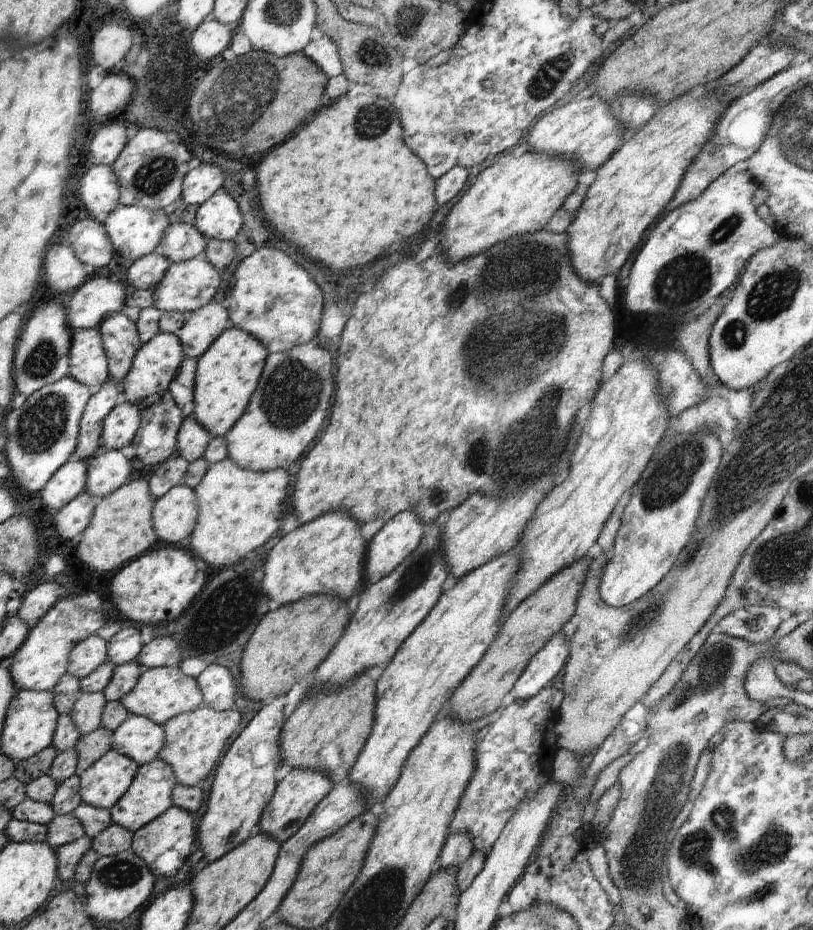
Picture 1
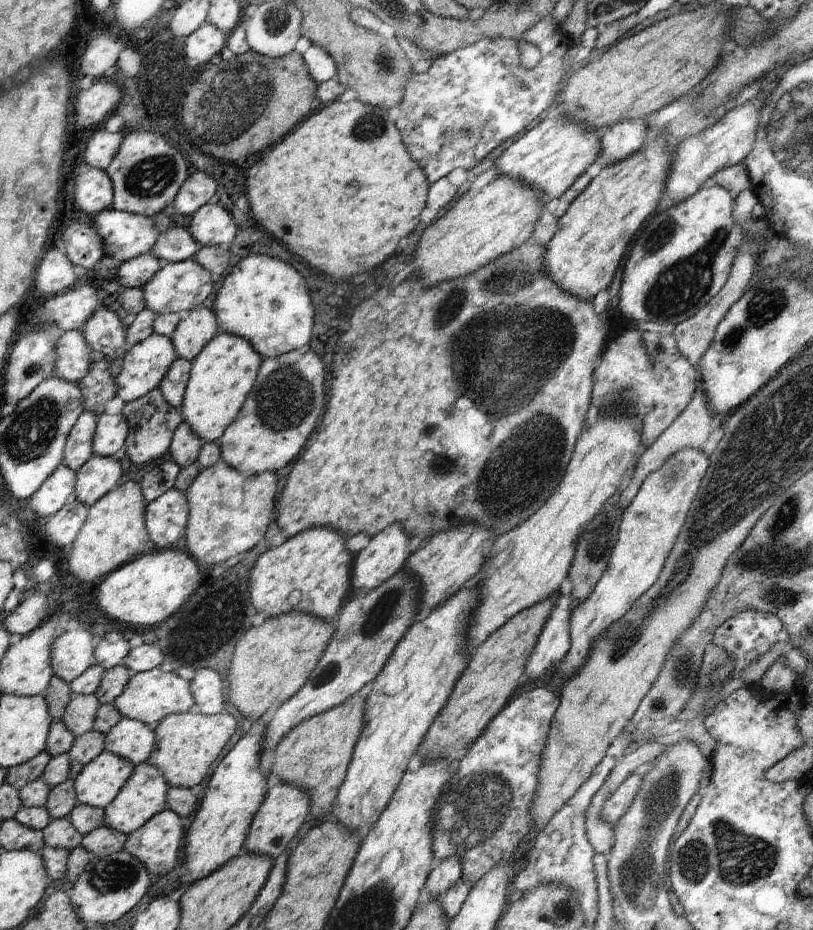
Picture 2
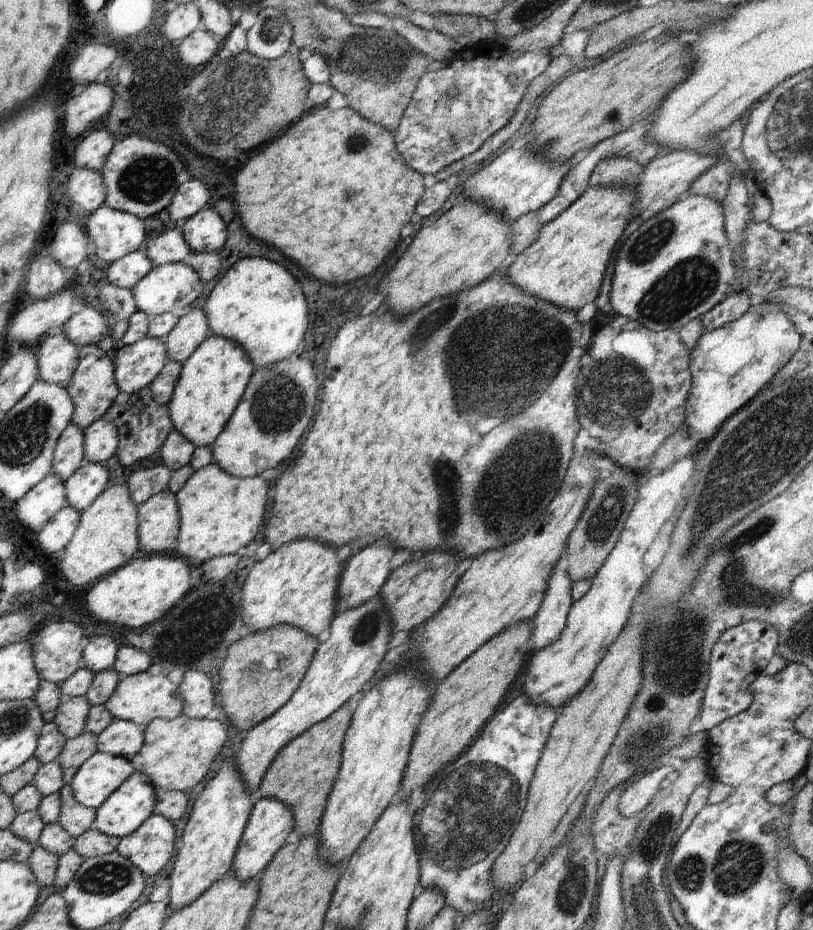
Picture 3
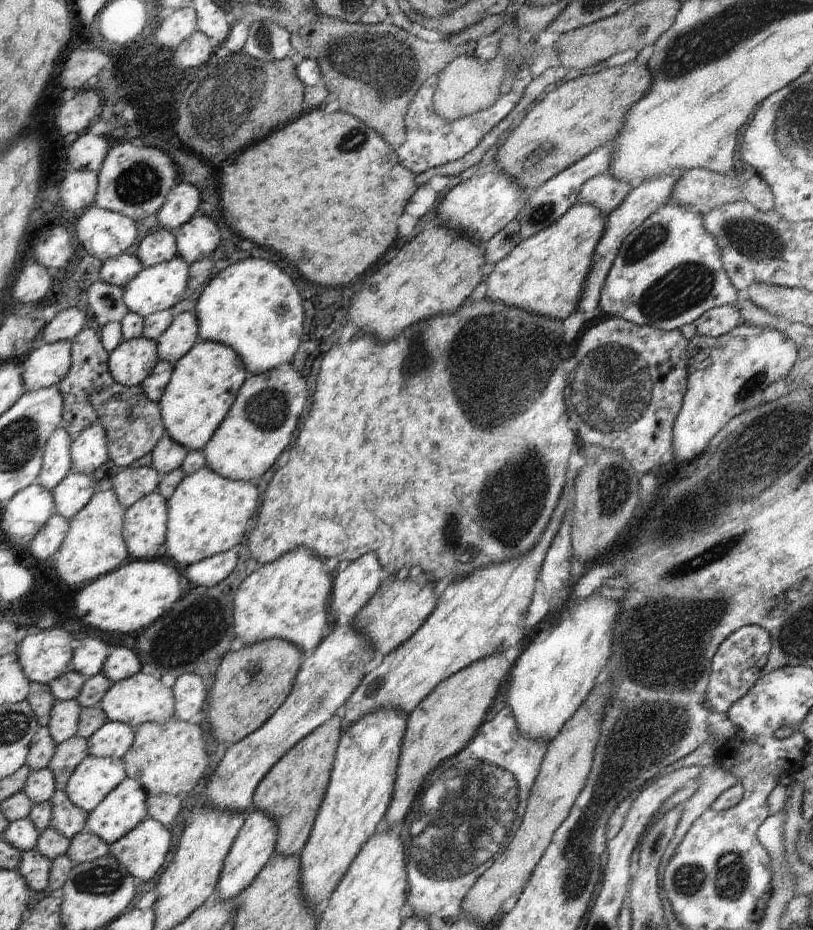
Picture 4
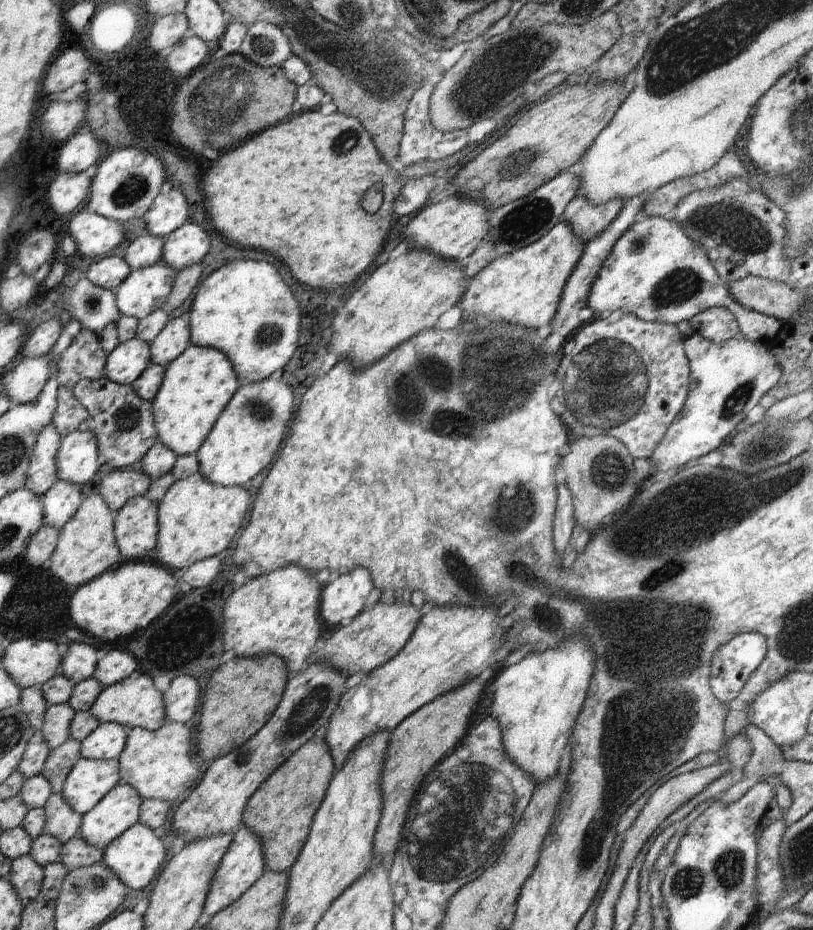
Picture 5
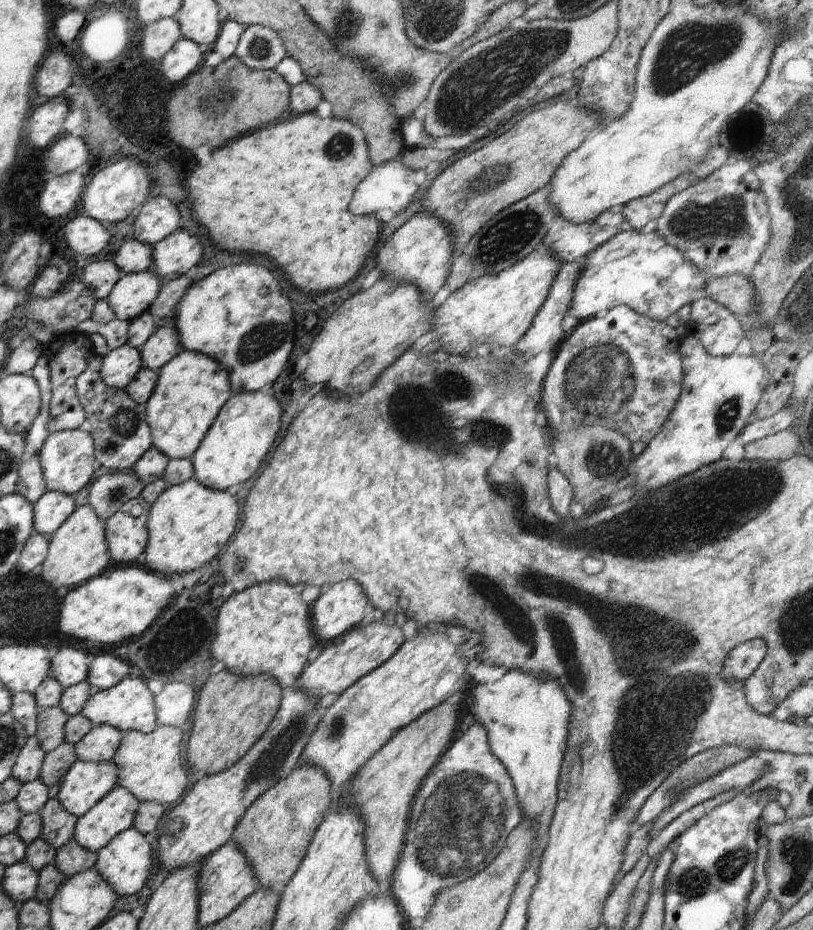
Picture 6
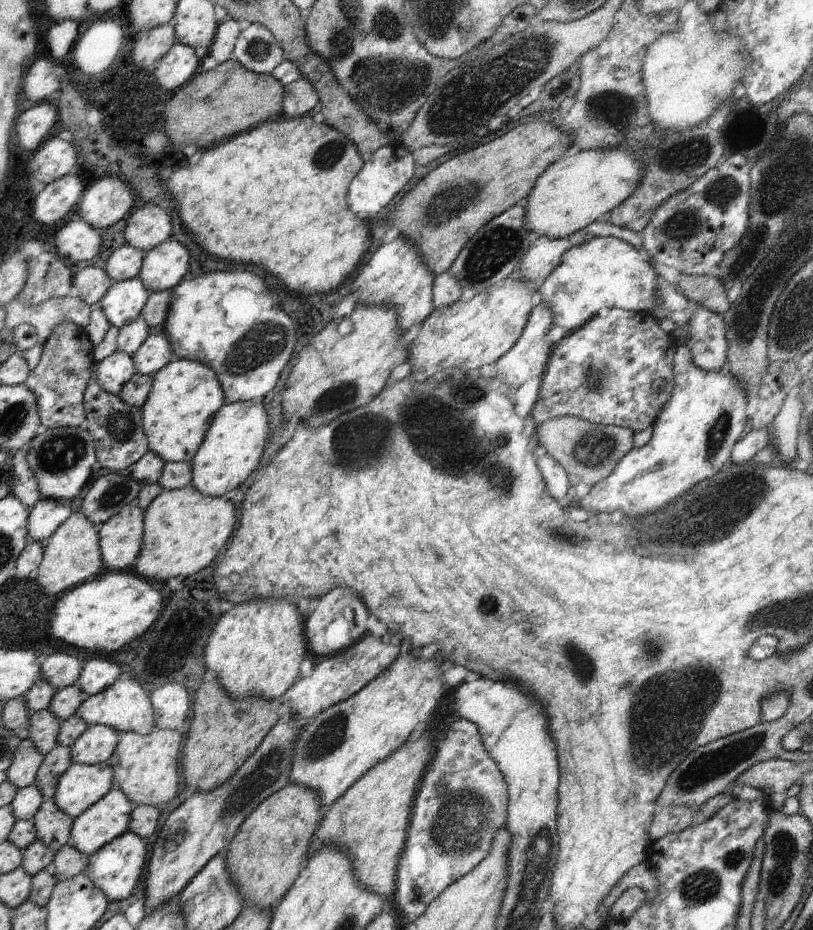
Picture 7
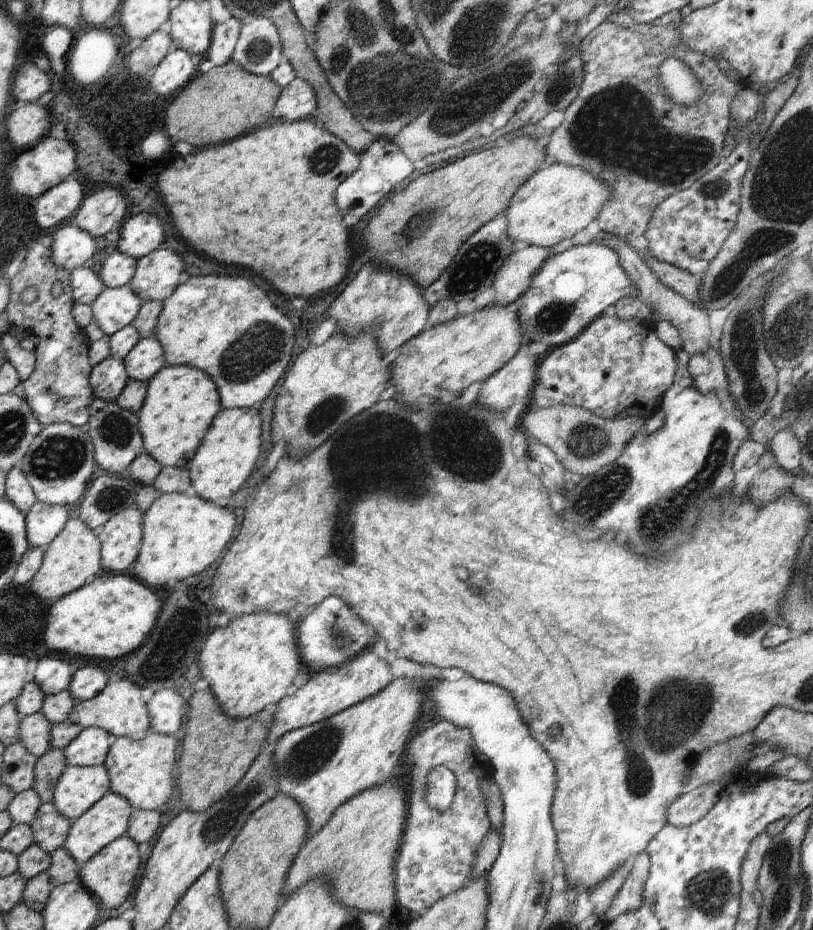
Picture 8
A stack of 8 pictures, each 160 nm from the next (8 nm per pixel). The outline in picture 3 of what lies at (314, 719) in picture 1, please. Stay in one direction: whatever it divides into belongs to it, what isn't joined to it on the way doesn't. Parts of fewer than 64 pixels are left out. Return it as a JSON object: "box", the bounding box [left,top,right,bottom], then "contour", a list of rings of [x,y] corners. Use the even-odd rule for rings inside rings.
{"box":[259,705,352,838],"contour":[[[342,705],[326,720],[291,740],[276,755],[260,783],[259,790],[264,798],[279,800],[291,810],[293,830],[300,838],[315,836],[319,832],[320,821],[341,765],[343,740],[352,715],[351,710]]]}

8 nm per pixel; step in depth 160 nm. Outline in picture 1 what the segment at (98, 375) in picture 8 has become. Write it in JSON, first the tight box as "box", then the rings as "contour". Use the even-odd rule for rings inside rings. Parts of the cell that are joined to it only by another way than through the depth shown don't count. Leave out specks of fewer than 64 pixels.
{"box":[121,332,186,403],"contour":[[[159,332],[145,342],[134,355],[130,370],[124,378],[121,399],[123,402],[138,403],[153,394],[162,394],[174,380],[178,367],[186,358],[179,338],[172,333]]]}

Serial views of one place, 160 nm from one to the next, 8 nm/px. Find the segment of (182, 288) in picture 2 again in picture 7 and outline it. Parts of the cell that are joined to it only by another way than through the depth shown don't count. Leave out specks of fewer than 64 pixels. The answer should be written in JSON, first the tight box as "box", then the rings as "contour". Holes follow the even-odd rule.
{"box":[92,277,149,328],"contour":[[[138,277],[115,282],[92,310],[100,308],[112,326],[122,328],[141,316],[149,294]]]}

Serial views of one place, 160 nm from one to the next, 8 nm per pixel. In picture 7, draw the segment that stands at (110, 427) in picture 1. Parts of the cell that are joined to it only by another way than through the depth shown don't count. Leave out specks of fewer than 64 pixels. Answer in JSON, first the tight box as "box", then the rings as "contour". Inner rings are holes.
{"box":[26,427,98,501],"contour":[[[56,427],[47,429],[43,434],[34,437],[28,446],[26,455],[27,463],[35,474],[42,499],[72,501],[82,492],[82,488],[88,484],[93,469],[98,465],[93,436],[90,434],[90,431],[85,431],[80,427]]]}

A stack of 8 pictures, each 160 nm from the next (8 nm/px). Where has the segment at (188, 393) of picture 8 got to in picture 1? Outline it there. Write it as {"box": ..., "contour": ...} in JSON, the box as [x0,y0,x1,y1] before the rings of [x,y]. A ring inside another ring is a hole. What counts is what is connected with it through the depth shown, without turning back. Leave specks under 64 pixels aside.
{"box":[192,326,269,437],"contour":[[[232,326],[222,331],[198,359],[192,416],[212,437],[225,437],[244,414],[250,397],[259,386],[260,375],[269,353],[257,338]]]}

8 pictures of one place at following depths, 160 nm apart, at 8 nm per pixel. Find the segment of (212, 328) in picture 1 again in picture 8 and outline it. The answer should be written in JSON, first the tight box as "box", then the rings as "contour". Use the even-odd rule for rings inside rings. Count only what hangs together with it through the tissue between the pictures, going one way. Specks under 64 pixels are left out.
{"box":[122,338,166,383],"contour":[[[141,338],[122,362],[129,380],[146,383],[166,365],[164,350],[156,338]]]}

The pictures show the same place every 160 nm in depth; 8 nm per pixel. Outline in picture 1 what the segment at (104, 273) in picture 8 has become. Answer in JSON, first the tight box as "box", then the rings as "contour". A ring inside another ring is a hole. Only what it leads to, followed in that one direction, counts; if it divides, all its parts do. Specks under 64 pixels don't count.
{"box":[155,223,207,263],"contour":[[[187,223],[169,224],[155,252],[173,263],[202,257],[207,238],[196,227]]]}

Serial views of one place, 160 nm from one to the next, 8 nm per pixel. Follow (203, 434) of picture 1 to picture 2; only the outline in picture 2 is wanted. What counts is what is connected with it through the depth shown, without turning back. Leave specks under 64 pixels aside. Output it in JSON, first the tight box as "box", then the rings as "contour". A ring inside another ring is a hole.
{"box":[167,422,204,468],"contour":[[[182,422],[174,431],[167,457],[172,458],[181,468],[190,466],[197,461],[204,443],[186,423]]]}

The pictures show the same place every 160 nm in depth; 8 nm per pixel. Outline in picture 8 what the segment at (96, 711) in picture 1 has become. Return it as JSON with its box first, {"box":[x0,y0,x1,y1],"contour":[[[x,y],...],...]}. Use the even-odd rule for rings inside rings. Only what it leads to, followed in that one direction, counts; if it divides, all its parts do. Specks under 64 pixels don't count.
{"box":[18,714,52,757],"contour":[[[37,714],[22,717],[20,730],[18,730],[19,741],[24,748],[36,757],[43,756],[52,747],[50,745],[50,732],[52,724],[46,720],[46,716]]]}

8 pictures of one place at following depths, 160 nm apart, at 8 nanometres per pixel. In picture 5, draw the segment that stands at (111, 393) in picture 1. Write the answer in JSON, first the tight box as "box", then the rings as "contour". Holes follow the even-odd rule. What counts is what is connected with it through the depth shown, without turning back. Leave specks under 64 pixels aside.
{"box":[25,423,62,497],"contour":[[[53,423],[47,424],[36,435],[36,442],[26,473],[25,488],[42,497],[58,480],[55,454],[62,437]]]}

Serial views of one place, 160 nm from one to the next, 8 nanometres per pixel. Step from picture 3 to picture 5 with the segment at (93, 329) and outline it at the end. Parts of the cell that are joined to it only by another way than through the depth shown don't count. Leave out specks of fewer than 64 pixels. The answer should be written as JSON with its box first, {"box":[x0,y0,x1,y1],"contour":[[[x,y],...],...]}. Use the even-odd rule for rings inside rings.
{"box":[19,319,65,358],"contour":[[[52,319],[41,323],[32,330],[26,341],[21,346],[19,358],[30,356],[46,357],[53,350],[60,333],[62,332],[65,320]]]}

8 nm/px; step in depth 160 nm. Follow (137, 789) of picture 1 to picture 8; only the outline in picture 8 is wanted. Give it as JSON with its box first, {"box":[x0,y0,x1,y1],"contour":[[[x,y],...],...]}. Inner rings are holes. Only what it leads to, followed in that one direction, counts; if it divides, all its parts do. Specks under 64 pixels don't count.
{"box":[63,791,133,865],"contour":[[[110,791],[103,798],[100,798],[85,814],[72,821],[63,848],[78,864],[82,865],[108,846],[110,842],[126,835],[128,820],[130,820],[130,814],[133,810],[126,798]]]}

